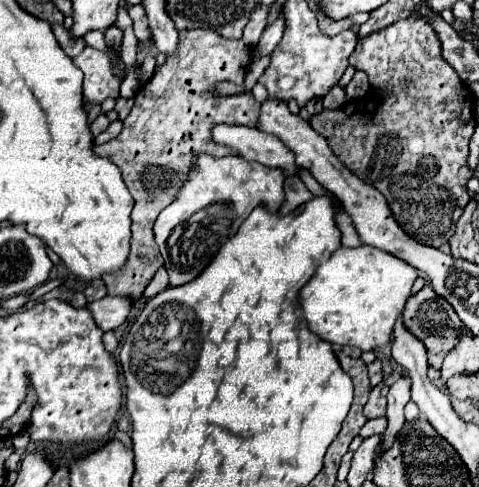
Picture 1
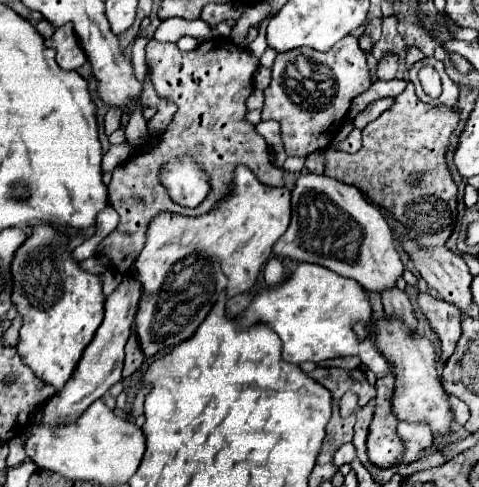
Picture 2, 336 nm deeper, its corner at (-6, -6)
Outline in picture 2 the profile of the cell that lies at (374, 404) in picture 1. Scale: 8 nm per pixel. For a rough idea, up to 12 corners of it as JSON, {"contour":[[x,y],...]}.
{"contour":[[391,375],[377,379],[377,407],[367,435],[375,467],[405,453],[393,413]]}

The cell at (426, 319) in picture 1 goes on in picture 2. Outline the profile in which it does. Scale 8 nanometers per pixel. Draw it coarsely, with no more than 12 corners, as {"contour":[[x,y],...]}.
{"contour":[[429,293],[417,297],[441,341],[439,359],[451,357],[461,337],[459,309]]}

